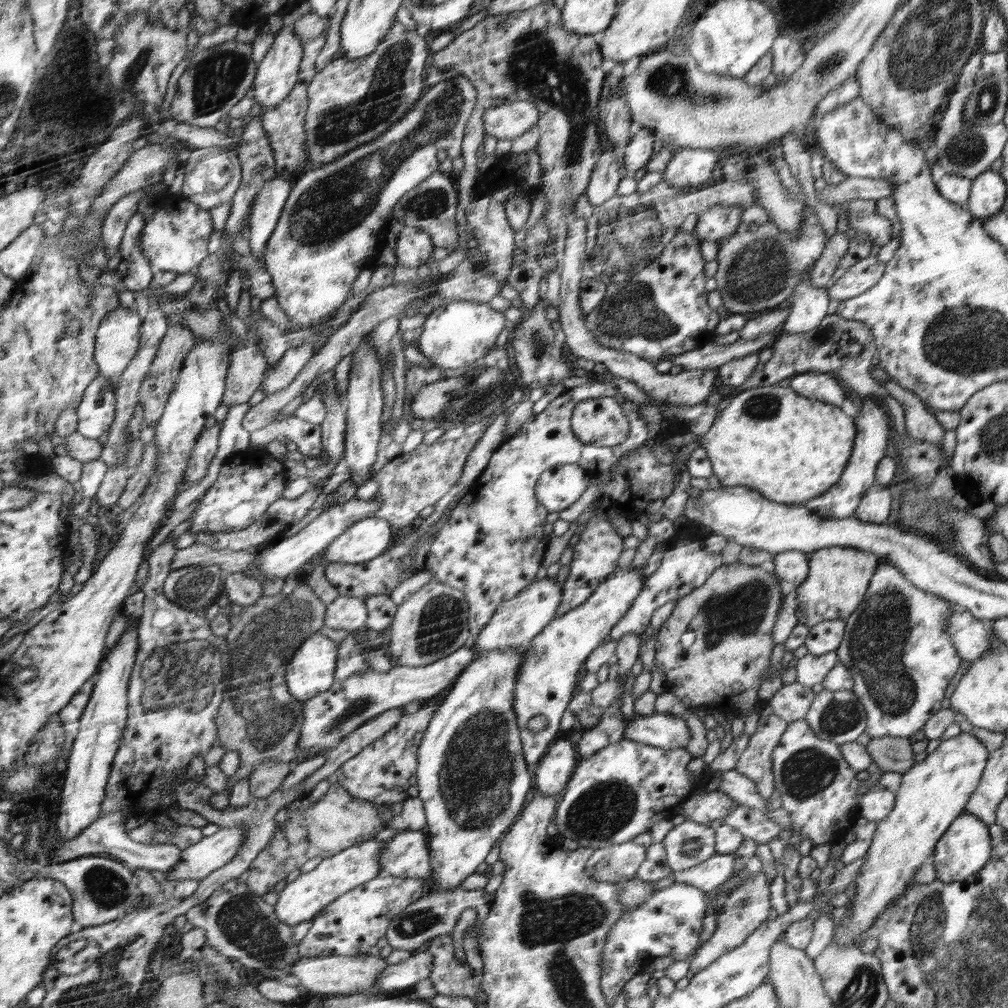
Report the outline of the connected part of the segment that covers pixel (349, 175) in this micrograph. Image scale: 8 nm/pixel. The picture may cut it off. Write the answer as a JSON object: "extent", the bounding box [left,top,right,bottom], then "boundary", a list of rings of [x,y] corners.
{"extent":[264,69,479,328],"boundary":[[[454,69],[445,70],[444,77],[441,84],[430,87],[415,107],[379,138],[355,148],[335,163],[306,170],[294,187],[290,188],[281,216],[266,243],[264,259],[278,305],[299,328],[320,326],[322,314],[330,314],[346,301],[344,298],[350,295],[352,282],[356,280],[360,270],[366,268],[368,254],[370,250],[374,250],[378,236],[389,232],[389,217],[394,206],[407,192],[416,189],[438,171],[438,151],[446,150],[452,161],[462,155],[467,121],[479,106],[478,92],[468,77]]]}

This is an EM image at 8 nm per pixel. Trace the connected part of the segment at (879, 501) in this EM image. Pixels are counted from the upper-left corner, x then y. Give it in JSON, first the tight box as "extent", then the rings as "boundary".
{"extent":[854,485,892,524],"boundary":[[[880,485],[871,487],[859,504],[854,518],[864,523],[881,524],[892,512],[892,495],[890,490]]]}

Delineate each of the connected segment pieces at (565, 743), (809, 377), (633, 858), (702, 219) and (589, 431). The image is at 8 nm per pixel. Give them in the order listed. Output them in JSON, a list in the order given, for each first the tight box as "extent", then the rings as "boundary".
[{"extent":[536,739,579,797],"boundary":[[[568,739],[557,740],[548,748],[548,754],[544,755],[536,769],[537,793],[559,797],[579,761],[574,742]]]},{"extent":[790,371,848,406],"boundary":[[[808,371],[791,377],[790,388],[812,400],[826,401],[828,404],[846,406],[848,400],[841,386],[842,380],[832,378],[827,373]]]},{"extent":[584,840,646,881],"boundary":[[[629,840],[619,845],[602,846],[592,852],[584,871],[599,881],[614,881],[637,876],[638,868],[646,858],[646,846]]]},{"extent":[696,205,744,242],"boundary":[[[716,205],[699,214],[696,234],[706,242],[722,242],[739,228],[744,209],[740,205]]]},{"extent":[571,397,628,447],"boundary":[[[614,397],[584,399],[575,407],[571,428],[584,444],[616,447],[628,439],[628,423]]]}]

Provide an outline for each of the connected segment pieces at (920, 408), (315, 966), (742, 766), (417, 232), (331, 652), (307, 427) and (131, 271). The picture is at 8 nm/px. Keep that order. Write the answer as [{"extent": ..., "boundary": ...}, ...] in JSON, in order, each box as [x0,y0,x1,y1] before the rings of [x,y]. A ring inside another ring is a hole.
[{"extent":[870,364,945,449],"boundary":[[[880,364],[871,365],[870,374],[874,380],[882,382],[885,393],[895,398],[904,408],[905,426],[910,437],[918,441],[936,443],[942,449],[945,430],[938,419],[930,411],[926,411],[924,401],[916,393],[898,385]]]},{"extent":[291,955,388,995],"boundary":[[[334,955],[323,957],[298,957],[292,965],[291,974],[298,978],[298,988],[302,992],[322,995],[346,995],[373,992],[376,977],[388,967],[382,956]]]},{"extent":[735,713,789,803],"boundary":[[[774,713],[760,716],[758,727],[749,736],[747,747],[735,766],[736,771],[755,782],[756,790],[764,803],[769,802],[775,791],[772,753],[788,725],[789,722]]]},{"extent":[395,226,434,267],"boundary":[[[406,226],[398,232],[395,243],[397,264],[408,267],[422,266],[434,252],[432,236],[420,228]]]},{"extent":[287,632,336,702],"boundary":[[[321,632],[312,635],[288,664],[287,683],[292,696],[302,702],[323,694],[334,683],[336,644]]]},{"extent":[249,415,323,463],"boundary":[[[276,415],[268,426],[251,433],[249,447],[265,449],[278,436],[286,436],[290,439],[291,447],[296,448],[306,458],[311,458],[311,463],[316,463],[323,456],[320,425],[306,422],[296,415]]]},{"extent":[118,214,155,291],"boundary":[[[144,214],[135,215],[128,222],[125,238],[121,244],[122,262],[118,270],[122,273],[123,283],[130,291],[146,291],[155,280],[155,272],[150,257],[144,253],[142,234],[146,228]]]}]

